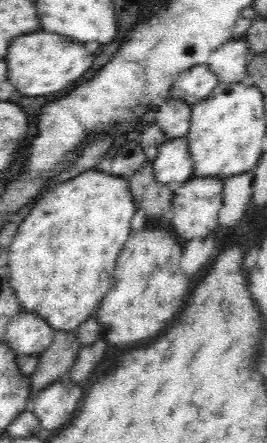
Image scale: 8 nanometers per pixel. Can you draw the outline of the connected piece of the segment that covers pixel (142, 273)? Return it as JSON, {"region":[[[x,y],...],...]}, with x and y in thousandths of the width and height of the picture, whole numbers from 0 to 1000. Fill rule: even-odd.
{"region":[[[551,503],[539,519],[494,519],[464,569],[442,582],[434,596],[434,619],[427,619],[427,637],[419,650],[404,655],[404,664],[375,679],[367,695],[352,704],[352,716],[375,734],[371,763],[404,772],[408,781],[487,781],[502,772],[539,772],[584,758],[584,749],[614,745],[629,736],[629,727],[659,713],[667,695],[682,691],[697,664],[704,664],[704,646],[712,646],[712,628],[674,614],[674,573],[682,573],[685,546],[659,535],[659,526],[633,510],[610,503]]]}

